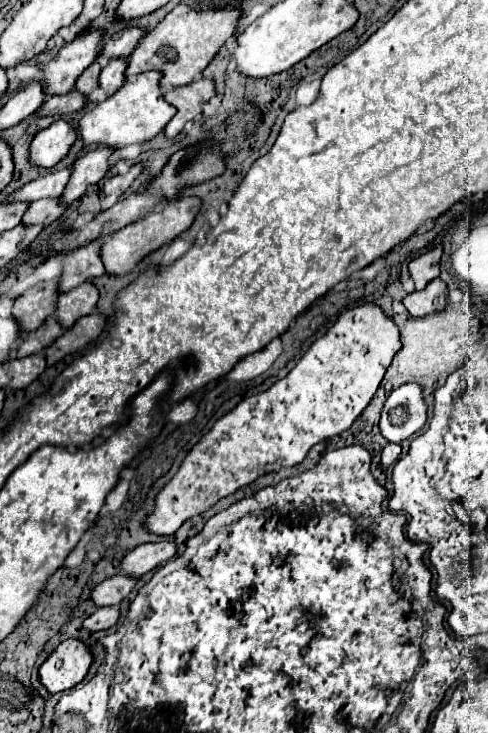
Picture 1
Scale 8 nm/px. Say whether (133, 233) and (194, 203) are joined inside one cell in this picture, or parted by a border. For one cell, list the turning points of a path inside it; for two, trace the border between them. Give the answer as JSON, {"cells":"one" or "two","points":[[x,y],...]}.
{"cells":"one","points":[[182,213]]}

